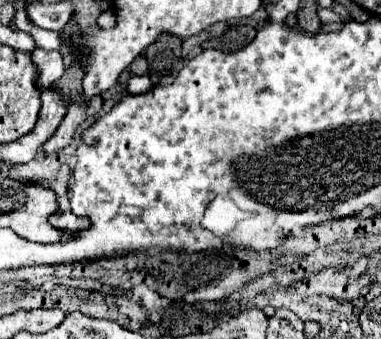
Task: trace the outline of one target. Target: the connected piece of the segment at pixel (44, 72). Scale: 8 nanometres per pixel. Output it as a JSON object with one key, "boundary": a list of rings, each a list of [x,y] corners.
{"boundary":[[[37,47],[31,55],[33,55],[33,59],[35,59],[37,67],[39,67],[37,85],[39,85],[41,89],[51,87],[51,85],[63,75],[63,71],[65,71],[61,53],[57,53],[57,51],[47,51],[47,49]]]}

